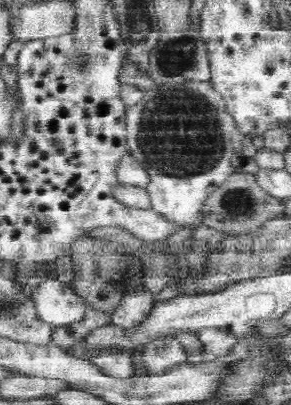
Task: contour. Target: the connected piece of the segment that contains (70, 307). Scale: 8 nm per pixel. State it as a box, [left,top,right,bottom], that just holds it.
[31,275,88,328]

